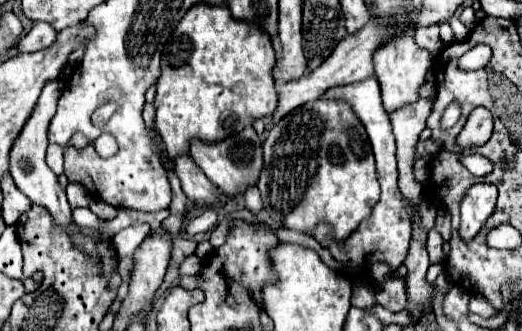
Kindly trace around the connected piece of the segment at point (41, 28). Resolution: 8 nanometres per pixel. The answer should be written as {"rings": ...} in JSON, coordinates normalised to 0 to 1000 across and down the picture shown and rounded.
{"rings":[[[65,66],[61,91],[38,115],[34,127],[34,151],[38,157],[69,157],[69,151],[88,151],[92,139],[100,139],[111,115],[111,97],[88,73],[88,66]]]}

